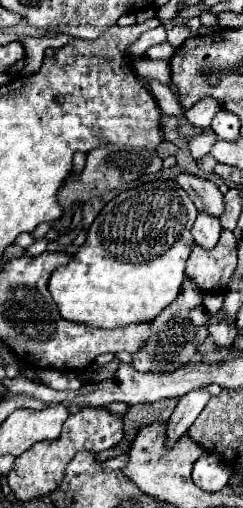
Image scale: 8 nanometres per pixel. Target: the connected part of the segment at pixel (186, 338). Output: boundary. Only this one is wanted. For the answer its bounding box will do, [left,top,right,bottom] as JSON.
[132,280,204,372]

